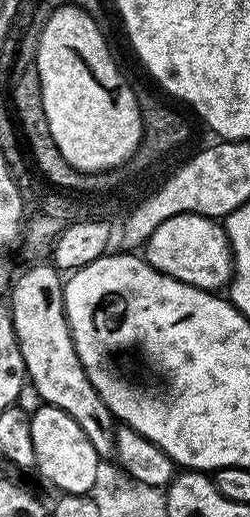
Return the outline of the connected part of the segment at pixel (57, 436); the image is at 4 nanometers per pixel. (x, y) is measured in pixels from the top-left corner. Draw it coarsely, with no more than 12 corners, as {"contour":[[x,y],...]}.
{"contour":[[57,407],[30,415],[35,470],[66,495],[86,495],[102,457]]}

